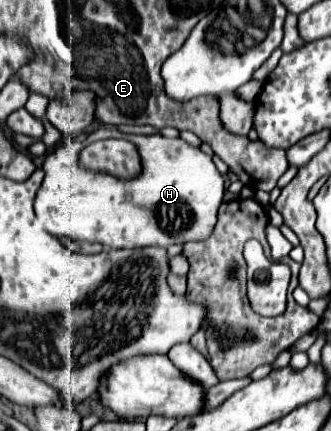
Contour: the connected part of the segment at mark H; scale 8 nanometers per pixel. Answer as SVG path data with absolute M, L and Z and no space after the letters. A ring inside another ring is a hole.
M100 127L92 131L84 141L68 141L56 147L44 161L44 181L34 201L34 211L44 229L56 237L70 237L74 241L90 241L102 243L110 249L136 249L136 247L170 247L176 243L188 241L204 241L210 237L216 225L216 213L222 205L224 197L224 179L218 173L210 155L206 155L200 147L192 147L186 141L166 139L162 135L126 135L112 127ZM100 139L126 139L136 145L138 155L142 155L142 177L134 181L122 181L118 177L110 177L106 173L94 173L82 169L78 165L78 153Z

